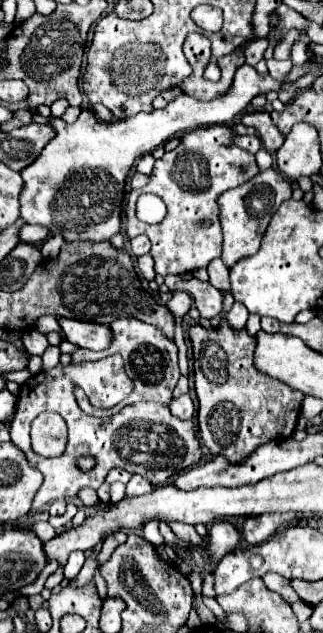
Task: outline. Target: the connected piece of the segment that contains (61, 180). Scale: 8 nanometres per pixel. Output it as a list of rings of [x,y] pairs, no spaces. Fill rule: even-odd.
[[[242,65],[236,71],[234,85],[230,91],[210,103],[196,101],[188,95],[180,95],[174,101],[166,105],[166,109],[158,109],[152,113],[138,113],[136,117],[112,121],[112,123],[102,123],[94,117],[92,111],[84,109],[78,117],[76,123],[68,125],[62,119],[50,119],[48,125],[54,129],[54,137],[50,143],[40,151],[38,159],[28,165],[24,171],[20,171],[24,179],[24,187],[20,193],[20,215],[26,223],[42,225],[50,231],[50,235],[62,235],[66,243],[76,243],[76,241],[92,241],[92,243],[102,243],[110,241],[116,233],[120,233],[122,227],[122,201],[124,201],[124,185],[126,177],[134,165],[136,159],[140,159],[144,153],[152,153],[154,147],[162,145],[170,137],[174,137],[178,131],[186,131],[198,125],[214,125],[214,123],[228,123],[232,121],[238,113],[246,109],[252,97],[258,93],[268,93],[268,91],[278,91],[280,81],[274,81],[270,75],[260,77],[254,67]]]

